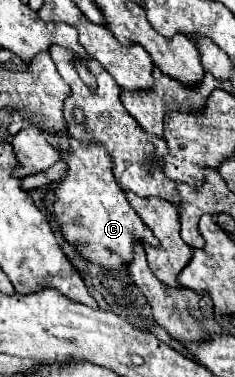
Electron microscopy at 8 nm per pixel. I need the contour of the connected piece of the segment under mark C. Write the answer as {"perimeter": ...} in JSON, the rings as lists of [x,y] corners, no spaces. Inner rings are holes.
{"perimeter":[[[68,132],[66,140],[70,150],[58,150],[60,162],[66,164],[66,174],[52,182],[54,190],[48,194],[48,202],[54,206],[64,238],[74,244],[84,258],[102,264],[110,274],[122,274],[134,256],[134,240],[146,240],[152,246],[158,246],[158,240],[128,204],[122,188],[114,180],[110,156],[102,144],[76,140]]]}

